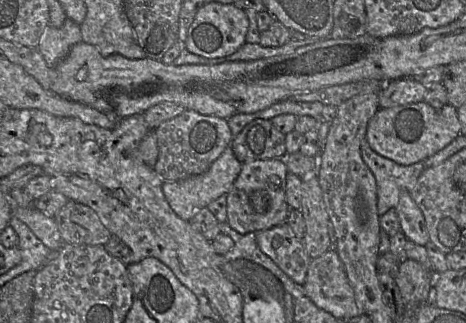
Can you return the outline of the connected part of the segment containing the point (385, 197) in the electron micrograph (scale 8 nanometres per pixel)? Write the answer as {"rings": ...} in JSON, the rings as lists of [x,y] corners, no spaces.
{"rings":[[[366,138],[361,143],[361,156],[377,184],[379,217],[395,208],[402,192],[410,192],[426,169],[424,162],[402,166],[373,151]]]}

